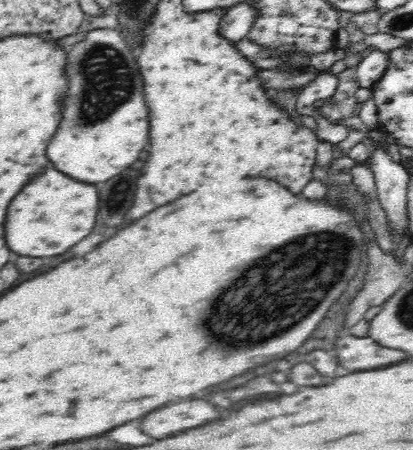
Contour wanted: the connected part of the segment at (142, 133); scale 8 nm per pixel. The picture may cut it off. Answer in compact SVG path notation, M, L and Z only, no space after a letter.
M95 29L81 44L75 44L73 48L75 52L71 52L71 108L67 108L63 128L59 130L47 152L51 152L51 162L55 164L55 168L67 172L67 176L97 184L117 176L135 160L139 160L141 152L151 140L145 81L136 49L128 45L120 29Z

